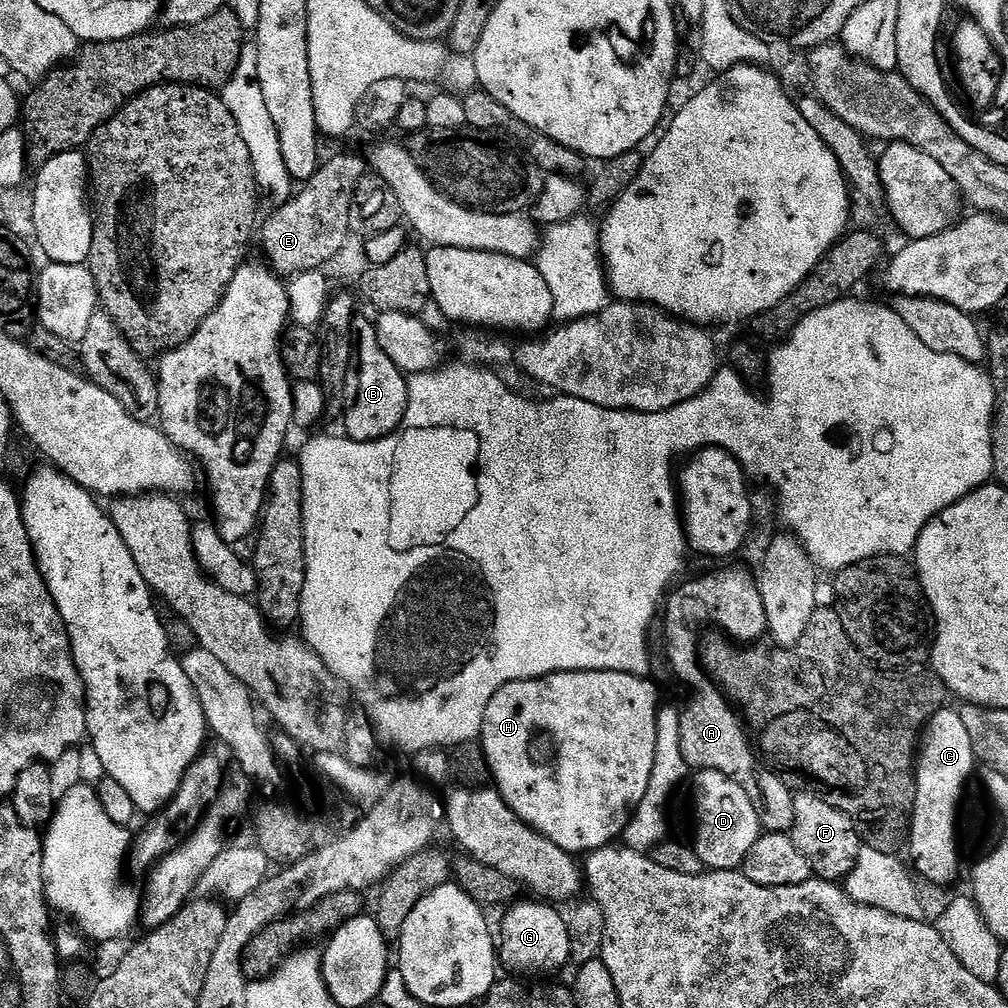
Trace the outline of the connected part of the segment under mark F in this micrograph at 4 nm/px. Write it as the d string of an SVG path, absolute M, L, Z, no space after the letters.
M797 791L792 801L794 802L794 820L790 835L794 846L798 846L802 858L810 862L813 877L833 882L847 880L858 862L858 854L862 847L856 822L842 810L830 806L830 802L826 802L813 791Z

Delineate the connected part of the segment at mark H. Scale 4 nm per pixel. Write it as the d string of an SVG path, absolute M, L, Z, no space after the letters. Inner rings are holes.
M553 672L551 676L540 676L537 680L509 680L506 686L502 686L502 690L498 690L498 694L494 694L494 698L490 698L484 719L482 743L492 771L494 787L510 806L510 810L522 818L522 822L538 830L538 834L550 838L554 846L562 846L562 850L573 854L587 854L609 847L623 837L624 828L632 819L633 811L646 795L654 768L656 716L661 710L662 700L650 681L651 679L631 676L625 672Z

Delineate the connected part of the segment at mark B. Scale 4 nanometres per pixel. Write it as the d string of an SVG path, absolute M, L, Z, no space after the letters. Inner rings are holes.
M357 318L352 327L352 361L344 387L344 428L347 439L365 444L381 440L400 427L408 405L408 376L390 362L382 342L378 342L376 325L371 319Z

